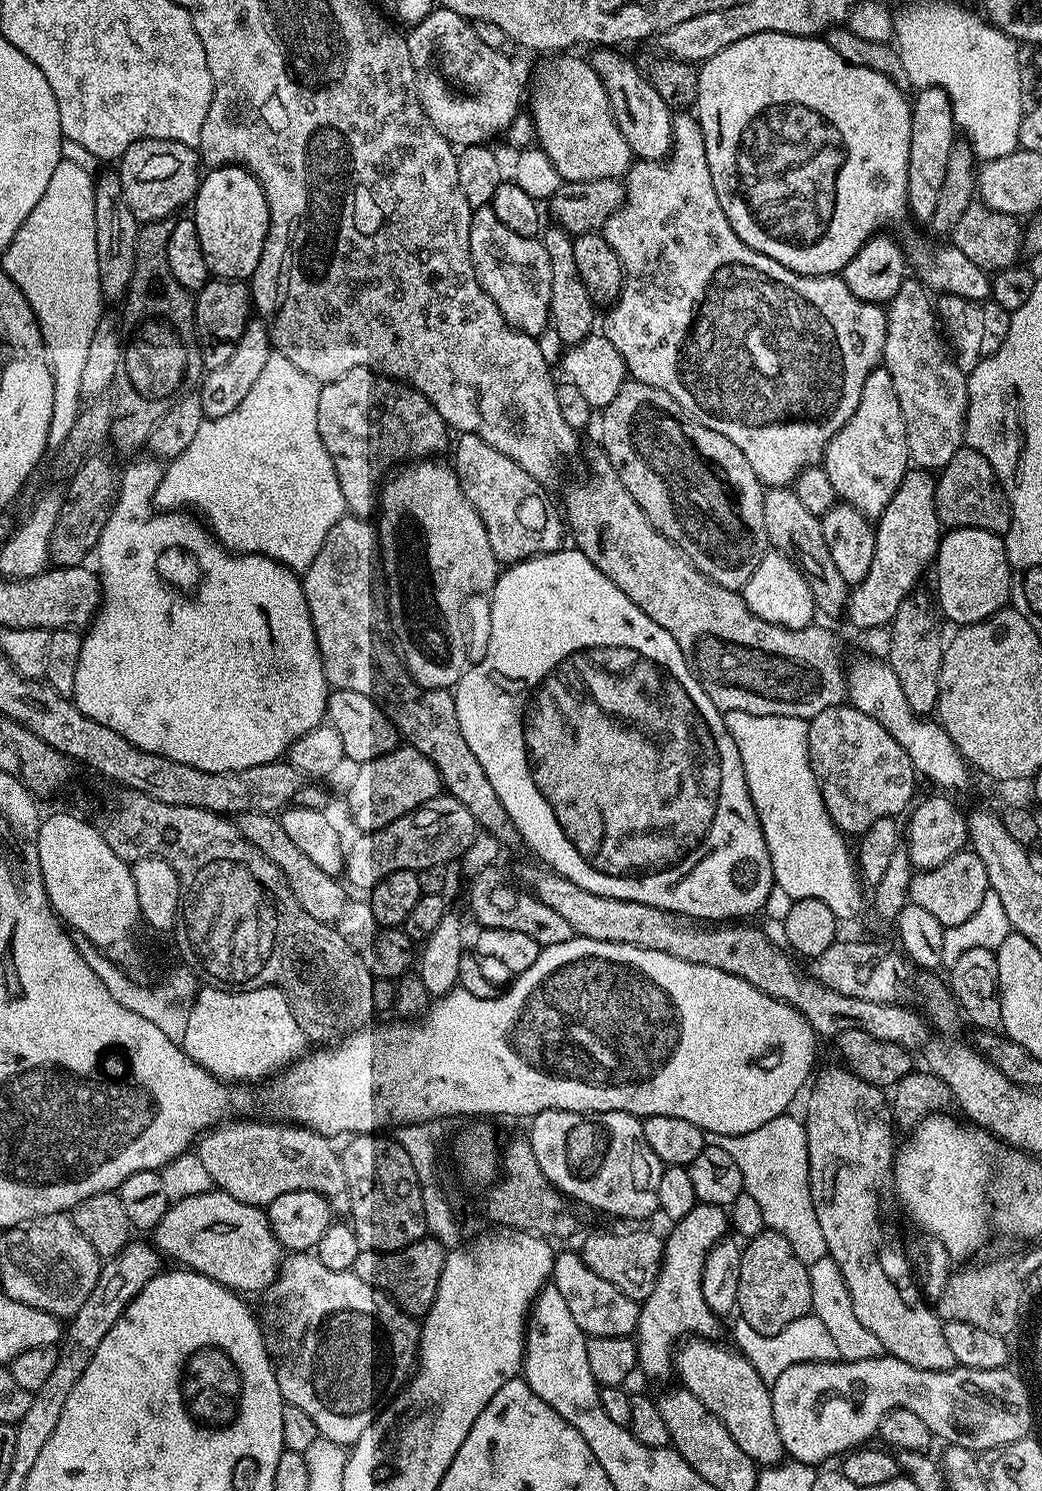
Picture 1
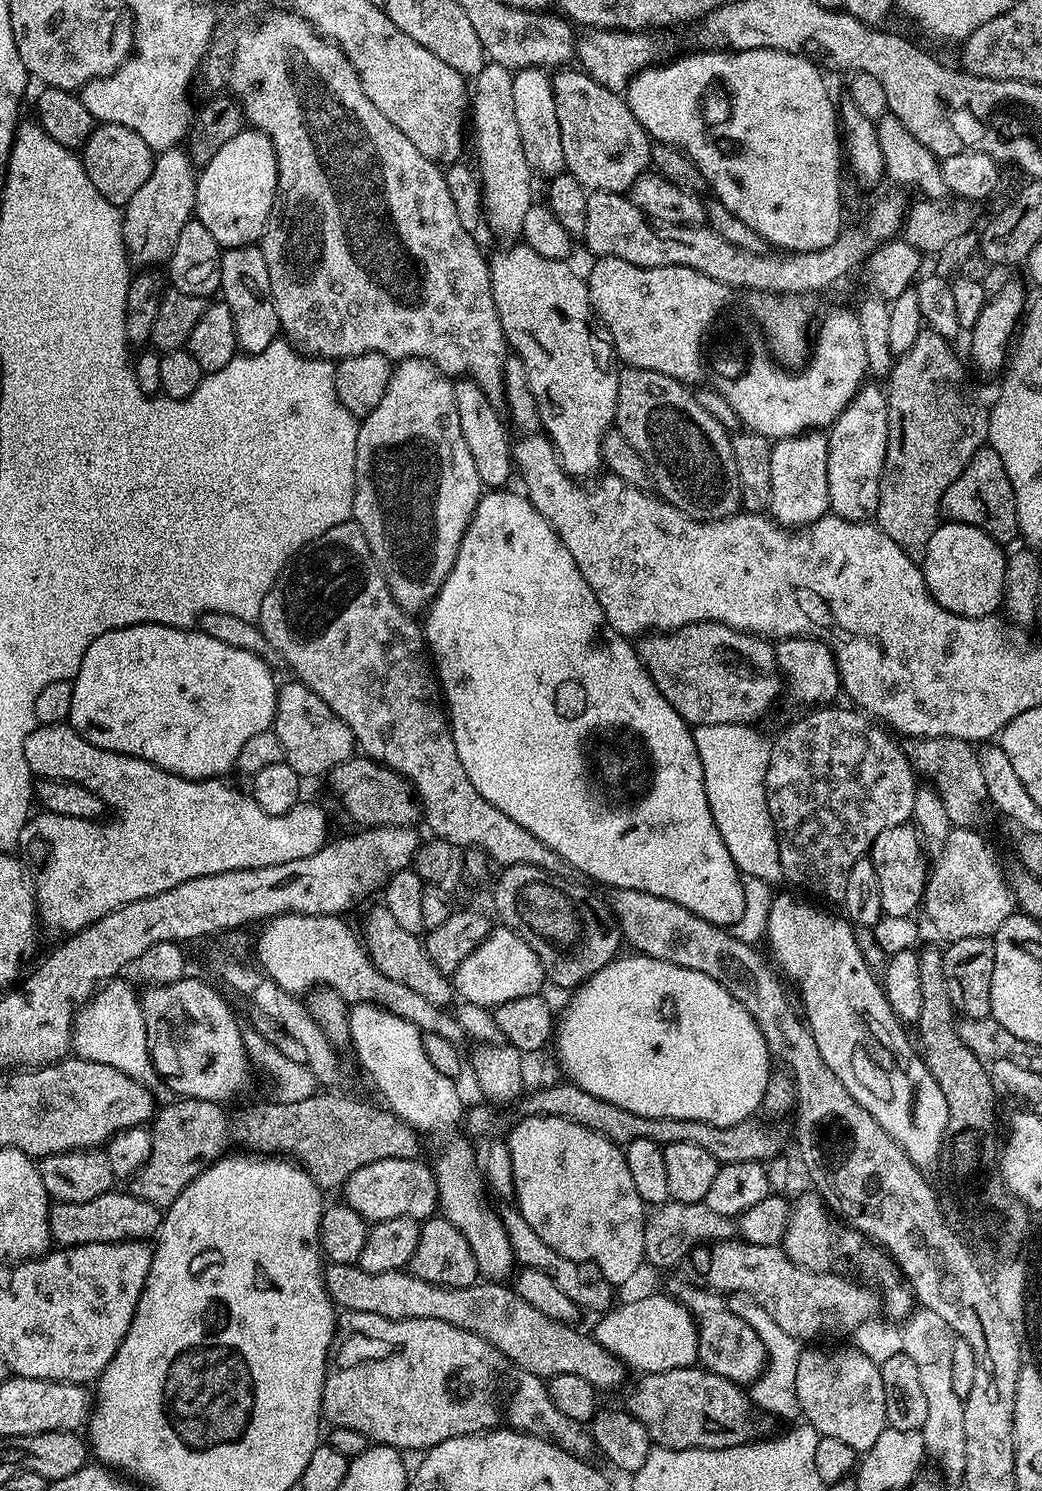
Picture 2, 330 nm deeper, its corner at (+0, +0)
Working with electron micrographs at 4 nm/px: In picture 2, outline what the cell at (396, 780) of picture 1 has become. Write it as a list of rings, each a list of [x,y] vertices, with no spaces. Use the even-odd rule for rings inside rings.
[[[67,723],[42,724],[35,728],[26,738],[26,762],[33,774],[43,773],[53,780],[70,780],[86,786],[91,792],[98,793],[111,811],[112,808],[116,811],[113,820],[103,822],[46,811],[33,815],[26,822],[18,848],[24,851],[23,859],[30,869],[39,923],[43,927],[45,924],[52,932],[81,932],[130,902],[162,894],[190,878],[278,866],[282,862],[294,862],[294,858],[310,858],[310,854],[330,840],[328,816],[316,804],[301,802],[286,814],[266,814],[251,795],[244,793],[243,796],[238,789],[223,784],[223,779],[187,780],[185,776],[163,772],[158,766],[136,756],[103,752],[79,736]]]

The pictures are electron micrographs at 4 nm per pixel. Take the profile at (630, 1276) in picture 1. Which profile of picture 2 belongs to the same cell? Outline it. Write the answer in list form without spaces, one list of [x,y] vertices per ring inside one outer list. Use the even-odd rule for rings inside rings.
[[[724,1241],[696,1248],[686,1264],[692,1267],[697,1285],[709,1292],[741,1292],[749,1296],[755,1307],[766,1310],[766,1314],[770,1314],[786,1334],[801,1342],[820,1342],[823,1336],[851,1337],[852,1331],[862,1326],[862,1322],[877,1319],[882,1308],[881,1299],[867,1283],[855,1284],[844,1276],[835,1276],[832,1270],[807,1272],[802,1266],[790,1262],[780,1246]]]

